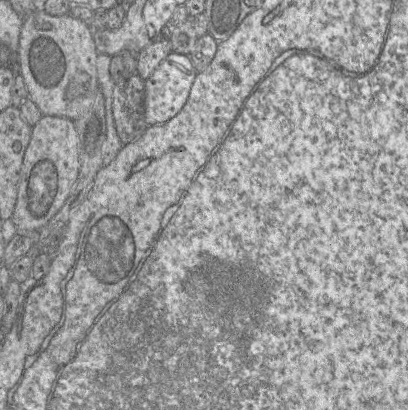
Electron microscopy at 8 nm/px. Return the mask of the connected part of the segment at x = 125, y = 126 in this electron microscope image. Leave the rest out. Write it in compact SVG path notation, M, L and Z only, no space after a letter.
M137 73L115 85L113 118L123 145L139 138L149 127L145 120L145 80Z

